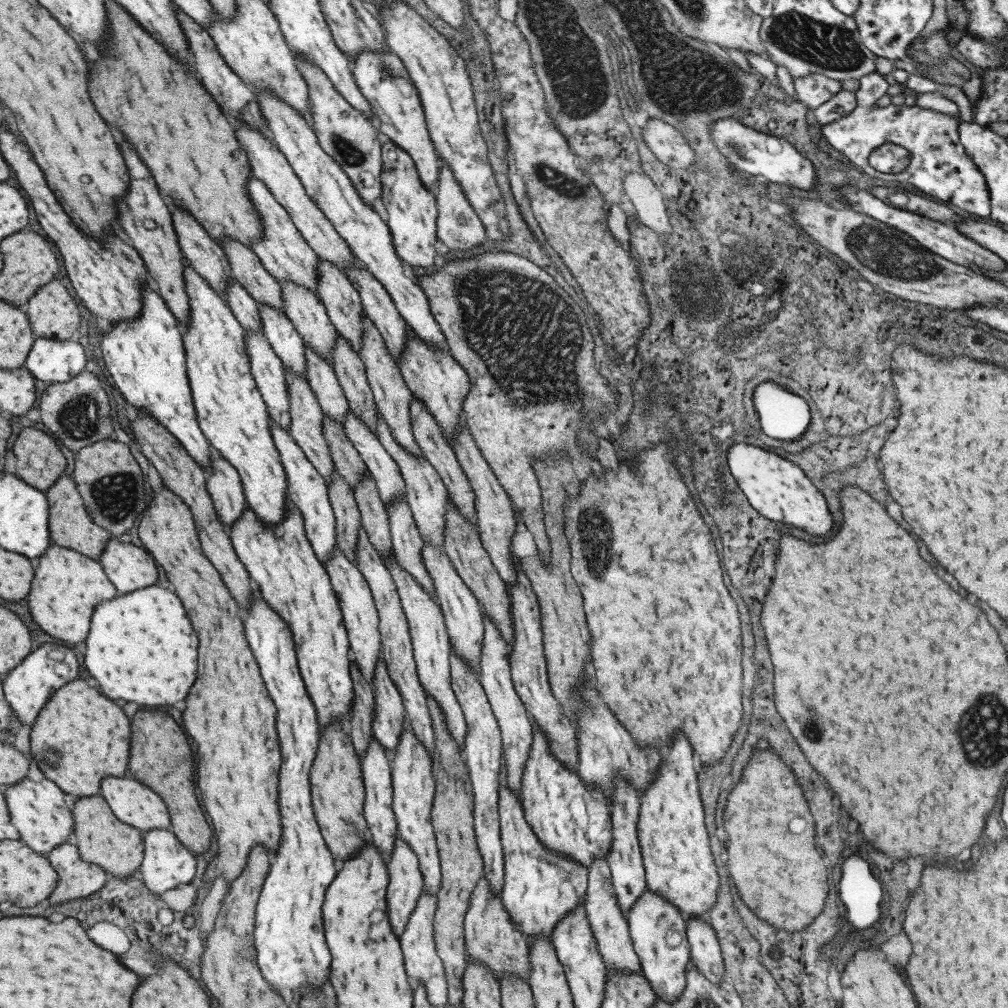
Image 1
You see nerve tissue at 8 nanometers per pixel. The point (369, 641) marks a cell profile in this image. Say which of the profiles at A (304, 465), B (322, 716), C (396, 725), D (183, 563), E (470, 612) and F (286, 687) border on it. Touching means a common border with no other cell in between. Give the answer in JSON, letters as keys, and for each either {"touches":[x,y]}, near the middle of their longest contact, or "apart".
{"A":{"touches":[328,555]},"B":{"touches":[338,609]},"C":{"touches":[372,671]},"D":"apart","E":"apart","F":"apart"}

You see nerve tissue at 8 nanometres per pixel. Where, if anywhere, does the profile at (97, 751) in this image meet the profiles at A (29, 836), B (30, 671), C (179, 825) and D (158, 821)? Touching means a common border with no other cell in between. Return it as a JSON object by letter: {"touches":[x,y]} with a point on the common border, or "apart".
{"A":{"touches":[55,784]},"B":{"touches":[48,700]},"C":{"touches":[128,745]},"D":{"touches":[105,777]}}

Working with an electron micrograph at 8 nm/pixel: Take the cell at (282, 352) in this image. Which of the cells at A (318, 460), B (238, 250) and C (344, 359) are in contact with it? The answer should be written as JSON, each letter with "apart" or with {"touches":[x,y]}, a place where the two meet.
{"A":{"touches":[295,372]},"B":{"touches":[271,306]},"C":"apart"}

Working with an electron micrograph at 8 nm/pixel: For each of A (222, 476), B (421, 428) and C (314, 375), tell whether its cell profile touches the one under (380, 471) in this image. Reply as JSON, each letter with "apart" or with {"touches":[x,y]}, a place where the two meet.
{"A":"apart","B":"apart","C":{"touches":[343,416]}}

